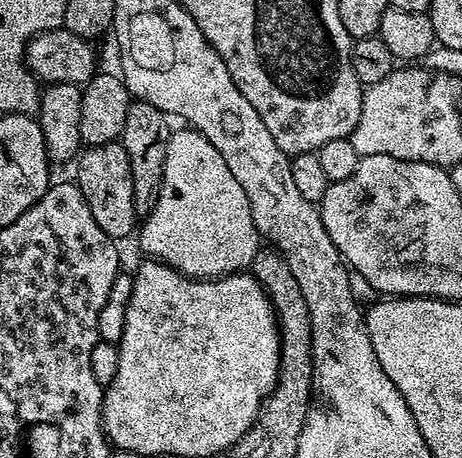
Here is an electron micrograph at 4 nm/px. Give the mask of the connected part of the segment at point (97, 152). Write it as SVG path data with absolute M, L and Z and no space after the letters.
M116 142L114 144L93 144L84 147L77 157L78 164L79 177L77 177L77 183L81 194L85 194L85 202L89 202L89 210L93 210L93 218L96 220L97 226L101 226L101 230L105 230L105 234L116 242L122 241L122 236L129 235L131 231L132 235L137 228L137 215L133 200L134 180L131 173L129 156L122 145Z

